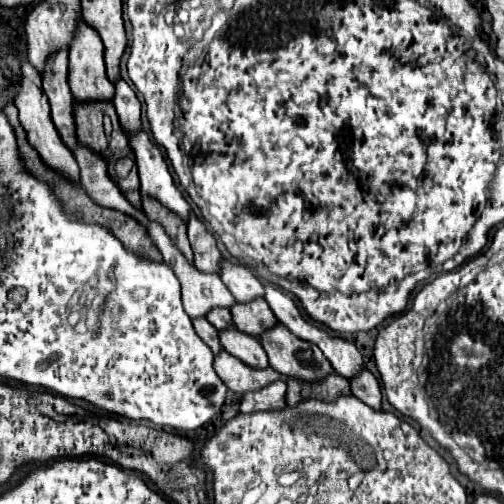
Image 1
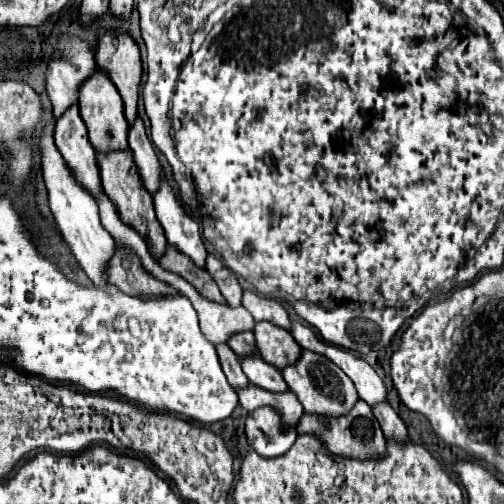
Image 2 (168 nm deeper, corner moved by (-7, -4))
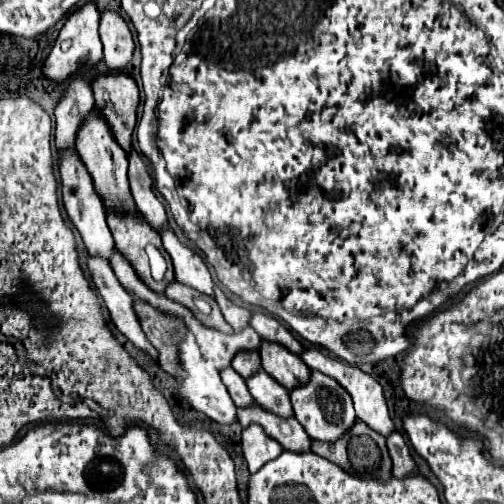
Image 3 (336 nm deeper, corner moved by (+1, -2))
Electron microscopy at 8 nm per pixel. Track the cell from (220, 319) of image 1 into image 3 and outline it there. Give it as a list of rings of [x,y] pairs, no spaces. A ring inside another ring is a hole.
[[[238,354],[232,360],[232,368],[242,376],[242,378],[250,378],[252,374],[262,370],[262,362],[260,362],[260,354]]]

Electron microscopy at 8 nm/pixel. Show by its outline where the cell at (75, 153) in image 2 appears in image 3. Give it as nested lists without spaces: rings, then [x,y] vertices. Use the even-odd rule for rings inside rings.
[[[72,152],[60,154],[60,178],[62,178],[64,208],[66,208],[72,224],[82,234],[82,240],[86,244],[88,254],[96,256],[96,258],[110,260],[112,254],[114,254],[114,238],[112,238],[112,234],[108,230],[108,224],[106,224],[106,210],[104,210],[104,204],[102,204],[100,196],[94,194],[96,190],[92,186],[90,174],[86,172],[86,166],[82,164],[80,158],[76,158],[76,154],[72,154]]]

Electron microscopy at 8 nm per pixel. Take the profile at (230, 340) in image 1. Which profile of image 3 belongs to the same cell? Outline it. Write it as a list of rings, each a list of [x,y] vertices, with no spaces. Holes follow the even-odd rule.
[[[260,370],[260,374],[254,374],[252,378],[248,378],[246,384],[260,408],[264,408],[280,418],[294,416],[288,390],[284,386],[280,386],[272,376],[268,376],[264,370]]]

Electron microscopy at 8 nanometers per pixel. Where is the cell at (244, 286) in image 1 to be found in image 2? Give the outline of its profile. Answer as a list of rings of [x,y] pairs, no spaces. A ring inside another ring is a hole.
[[[244,290],[242,306],[254,316],[256,322],[268,320],[268,322],[280,324],[282,328],[288,328],[288,324],[290,324],[288,312],[284,310],[284,306],[280,302],[276,302],[274,298],[268,298],[268,296],[260,296],[254,290]]]

